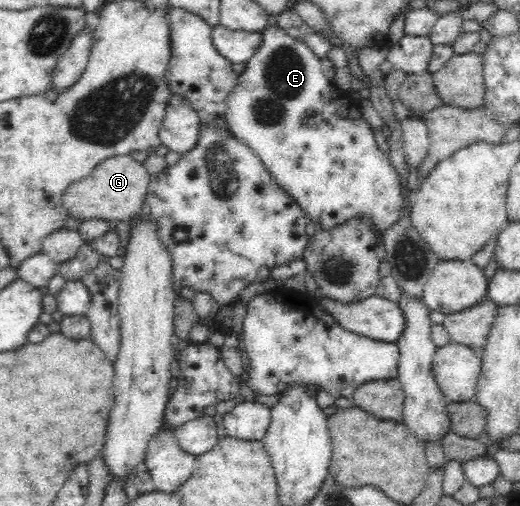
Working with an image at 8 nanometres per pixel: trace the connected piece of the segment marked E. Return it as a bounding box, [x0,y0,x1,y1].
[226,25,408,233]

